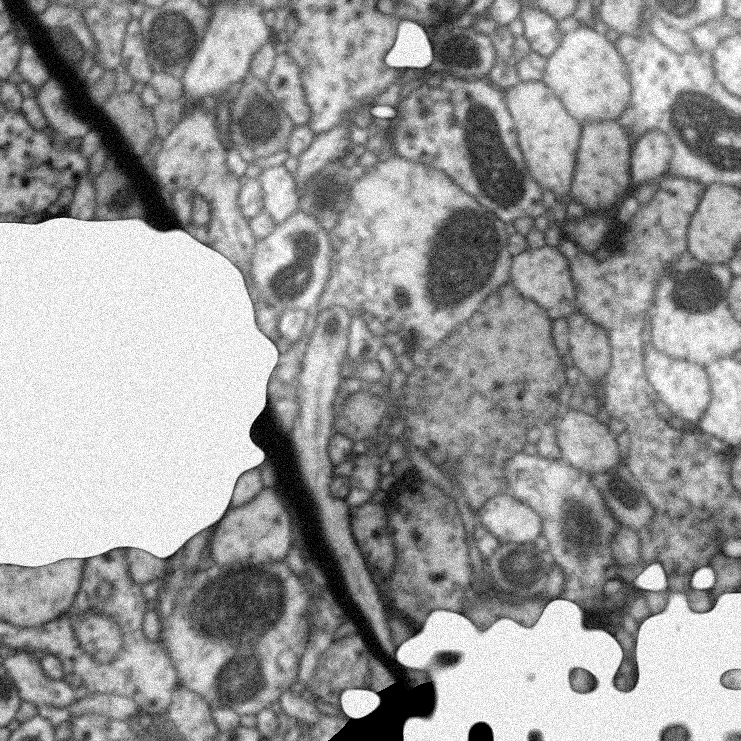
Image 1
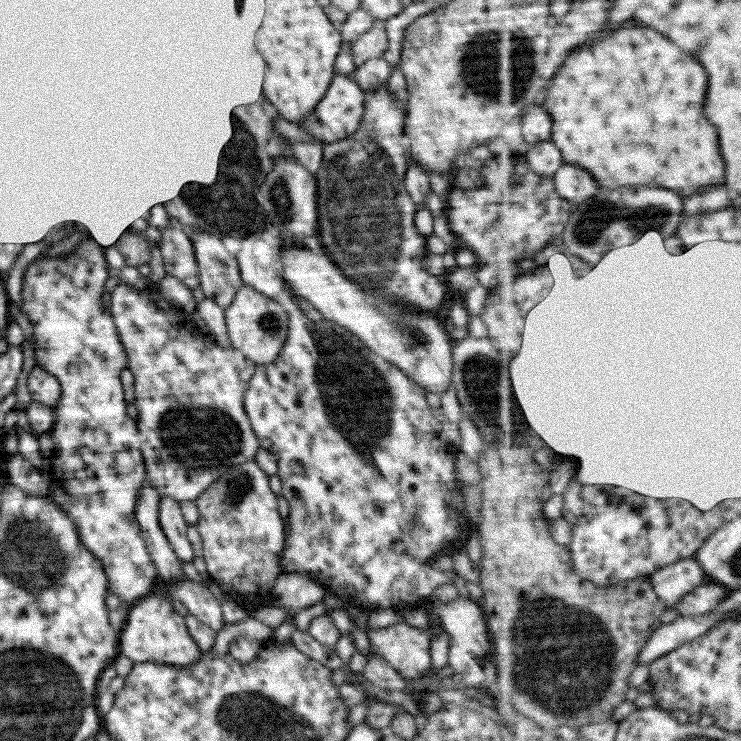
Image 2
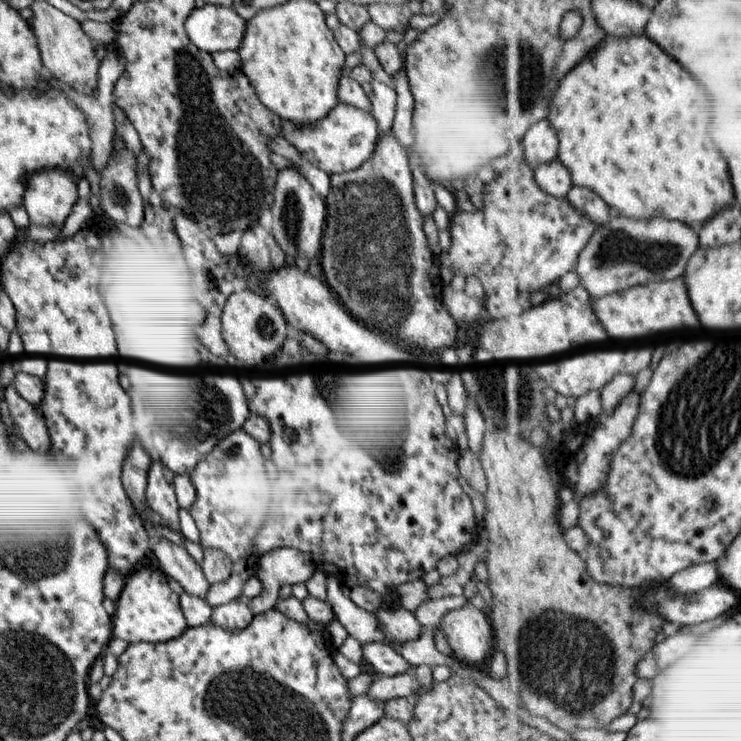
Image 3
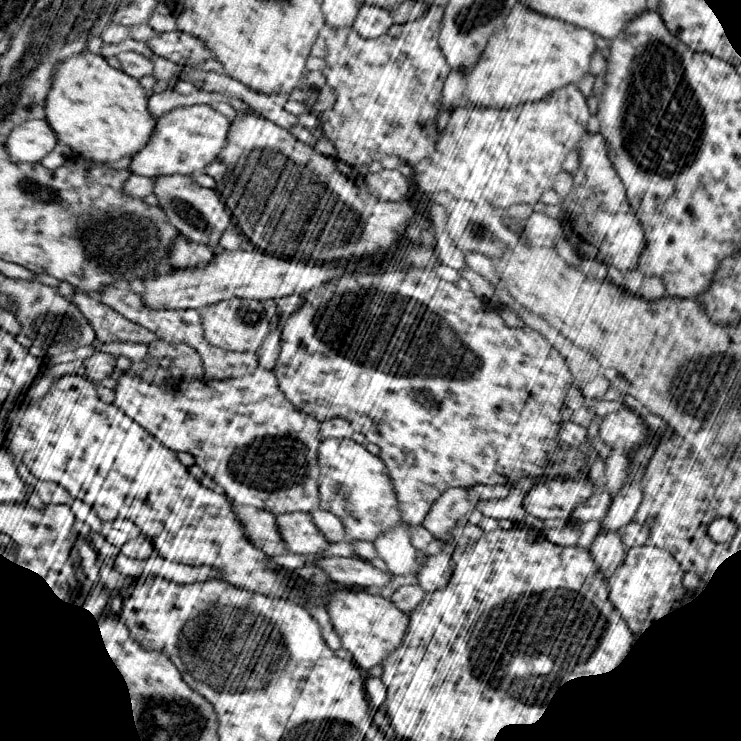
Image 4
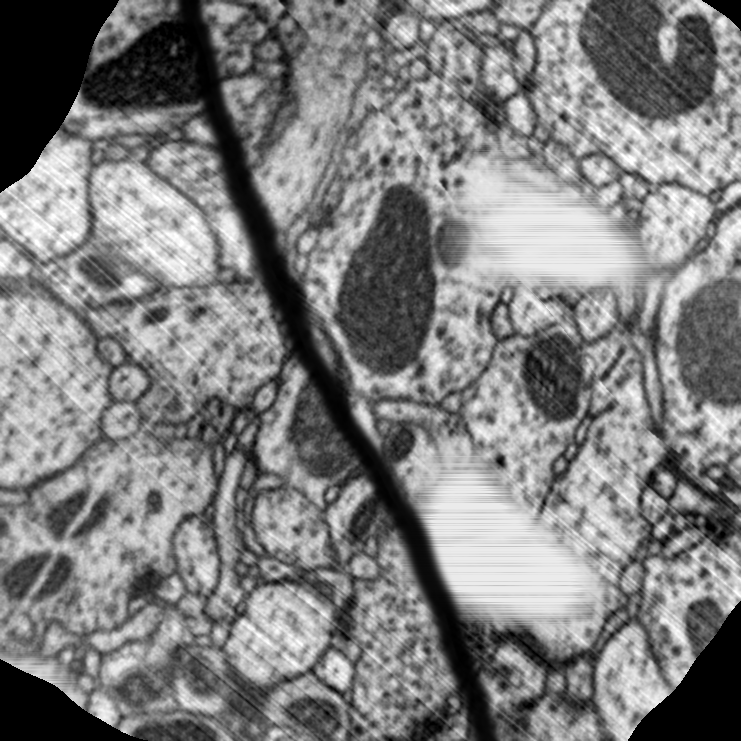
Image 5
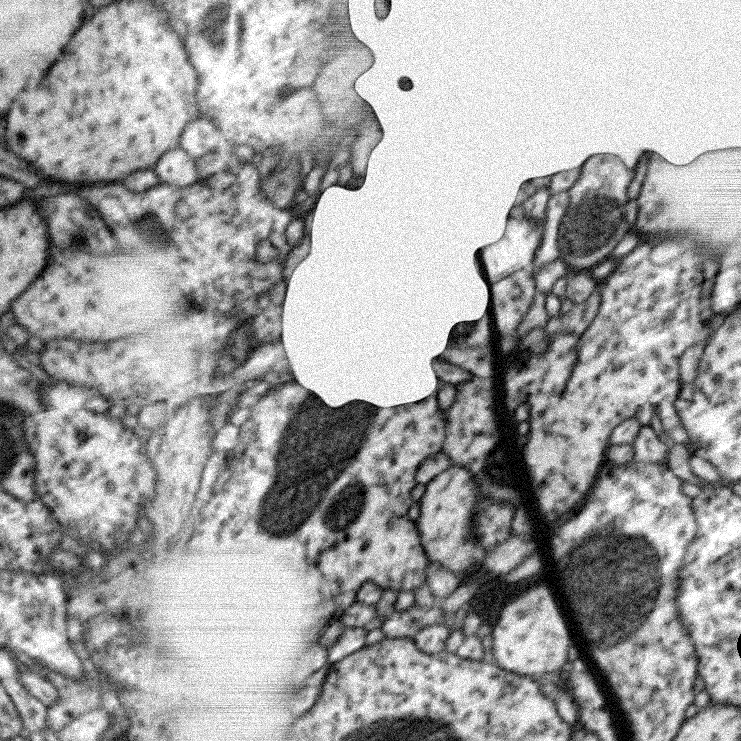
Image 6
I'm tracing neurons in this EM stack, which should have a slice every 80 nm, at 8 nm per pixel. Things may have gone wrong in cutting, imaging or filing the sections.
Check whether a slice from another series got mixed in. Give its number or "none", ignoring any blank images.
1

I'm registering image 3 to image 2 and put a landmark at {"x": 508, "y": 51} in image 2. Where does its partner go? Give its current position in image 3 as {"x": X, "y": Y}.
{"x": 515, "y": 73}

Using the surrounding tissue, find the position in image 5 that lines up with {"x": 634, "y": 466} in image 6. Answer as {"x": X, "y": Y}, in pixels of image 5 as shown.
{"x": 683, "y": 481}

